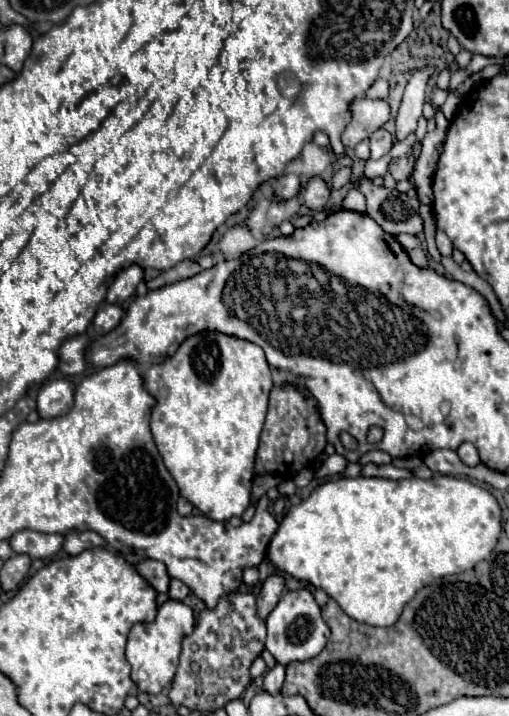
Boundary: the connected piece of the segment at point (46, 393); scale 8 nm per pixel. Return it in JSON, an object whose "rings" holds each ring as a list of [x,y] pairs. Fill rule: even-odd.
{"rings":[[[66,379],[48,381],[38,393],[40,417],[60,417],[74,405],[74,385]]]}

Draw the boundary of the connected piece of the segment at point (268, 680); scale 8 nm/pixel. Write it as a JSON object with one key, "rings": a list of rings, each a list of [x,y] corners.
{"rings":[[[276,665],[274,669],[270,669],[266,675],[264,675],[264,681],[262,681],[262,689],[268,691],[268,693],[280,693],[280,687],[284,683],[284,665]]]}

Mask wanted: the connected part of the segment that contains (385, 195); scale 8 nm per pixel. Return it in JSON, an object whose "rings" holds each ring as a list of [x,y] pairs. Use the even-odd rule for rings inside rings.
{"rings":[[[366,177],[360,181],[358,189],[364,193],[368,209],[366,215],[372,217],[386,233],[390,235],[420,235],[422,233],[422,217],[420,217],[420,201],[410,199],[406,193],[398,193],[396,189],[376,187]]]}

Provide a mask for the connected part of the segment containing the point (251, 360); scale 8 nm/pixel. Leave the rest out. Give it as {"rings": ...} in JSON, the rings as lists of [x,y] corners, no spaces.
{"rings":[[[206,331],[186,339],[174,357],[162,365],[148,367],[142,379],[144,389],[156,399],[150,419],[152,437],[166,469],[178,483],[180,495],[212,521],[240,517],[250,505],[258,441],[268,409],[268,395],[274,387],[264,351],[250,341]]]}

